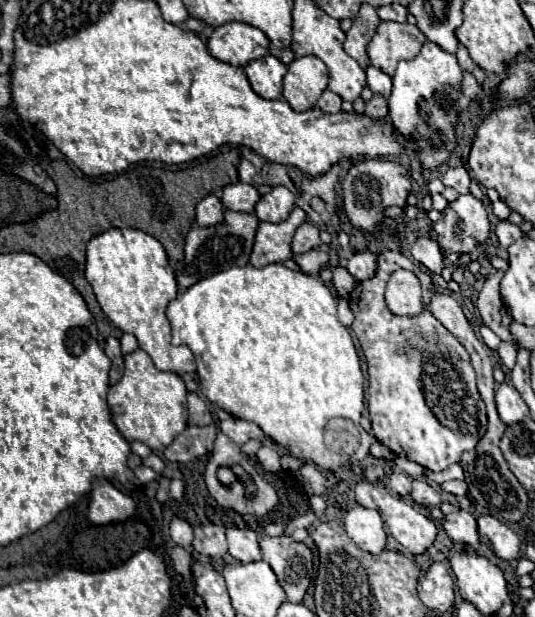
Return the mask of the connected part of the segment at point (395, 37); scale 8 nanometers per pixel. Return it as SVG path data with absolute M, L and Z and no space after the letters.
M381 22L367 46L367 54L375 68L393 76L399 60L413 60L419 54L423 42L425 36L417 26Z

